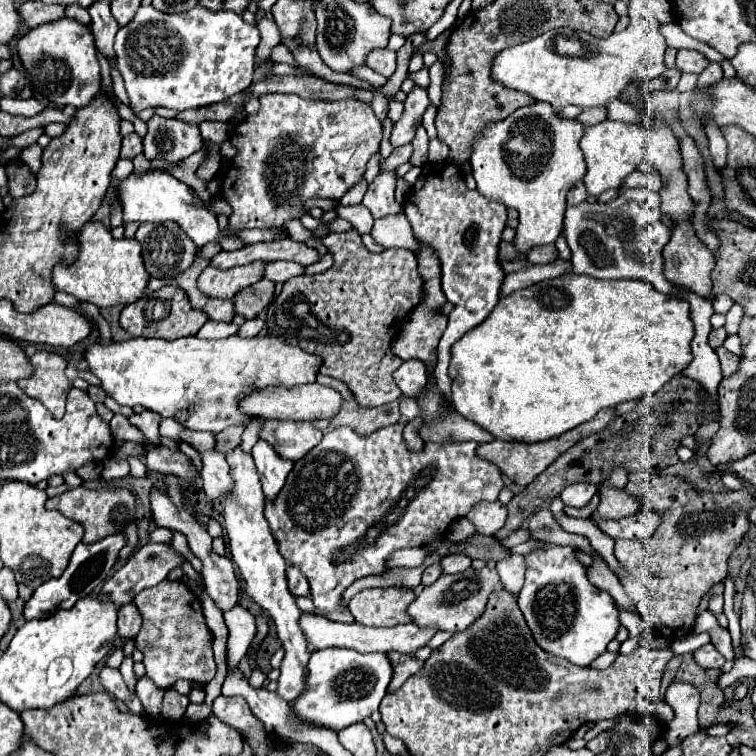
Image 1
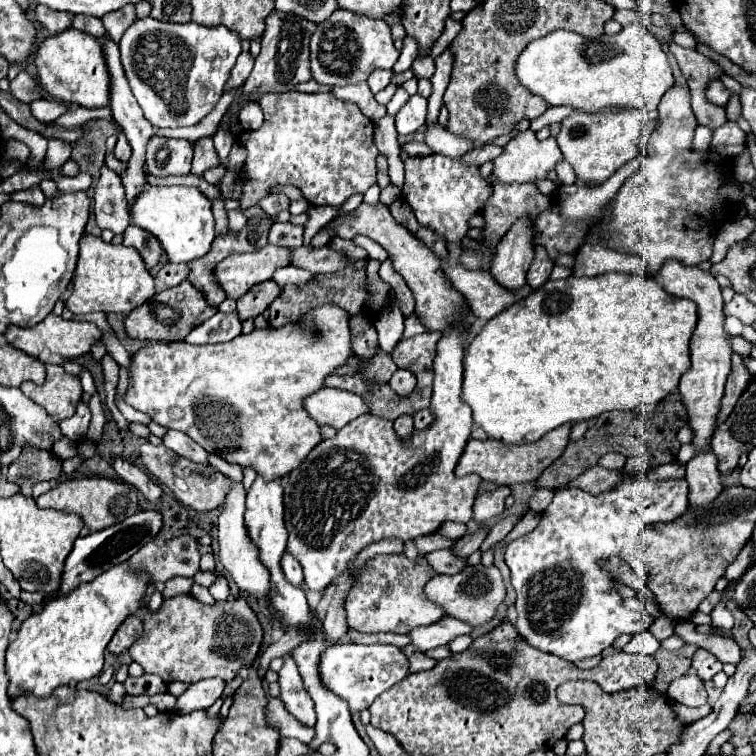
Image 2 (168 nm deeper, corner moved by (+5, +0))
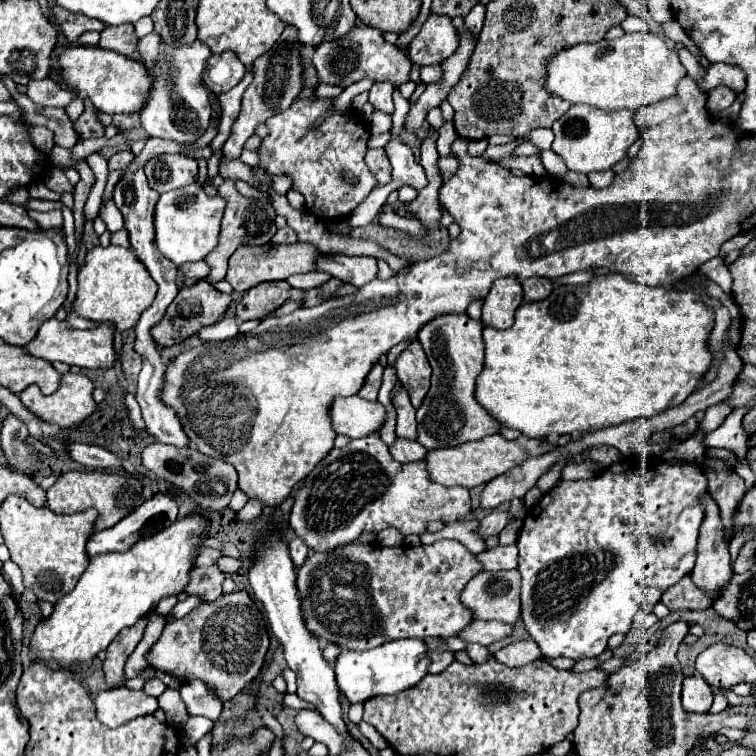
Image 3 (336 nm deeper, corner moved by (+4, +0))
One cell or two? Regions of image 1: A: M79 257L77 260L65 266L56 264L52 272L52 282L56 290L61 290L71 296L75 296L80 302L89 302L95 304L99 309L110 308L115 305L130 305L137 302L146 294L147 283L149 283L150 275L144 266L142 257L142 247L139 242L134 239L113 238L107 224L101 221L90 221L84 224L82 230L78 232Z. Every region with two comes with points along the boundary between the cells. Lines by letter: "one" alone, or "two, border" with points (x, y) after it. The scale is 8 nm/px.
A: one

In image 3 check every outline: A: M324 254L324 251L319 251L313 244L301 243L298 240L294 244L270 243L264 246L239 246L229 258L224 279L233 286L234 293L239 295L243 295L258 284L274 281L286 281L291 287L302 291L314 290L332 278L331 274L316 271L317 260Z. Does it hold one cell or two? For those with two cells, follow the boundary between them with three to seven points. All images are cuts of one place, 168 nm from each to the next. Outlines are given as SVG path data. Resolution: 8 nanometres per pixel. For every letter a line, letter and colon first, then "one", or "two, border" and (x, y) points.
A: two, border (315, 271), (296, 273), (290, 275), (285, 280)

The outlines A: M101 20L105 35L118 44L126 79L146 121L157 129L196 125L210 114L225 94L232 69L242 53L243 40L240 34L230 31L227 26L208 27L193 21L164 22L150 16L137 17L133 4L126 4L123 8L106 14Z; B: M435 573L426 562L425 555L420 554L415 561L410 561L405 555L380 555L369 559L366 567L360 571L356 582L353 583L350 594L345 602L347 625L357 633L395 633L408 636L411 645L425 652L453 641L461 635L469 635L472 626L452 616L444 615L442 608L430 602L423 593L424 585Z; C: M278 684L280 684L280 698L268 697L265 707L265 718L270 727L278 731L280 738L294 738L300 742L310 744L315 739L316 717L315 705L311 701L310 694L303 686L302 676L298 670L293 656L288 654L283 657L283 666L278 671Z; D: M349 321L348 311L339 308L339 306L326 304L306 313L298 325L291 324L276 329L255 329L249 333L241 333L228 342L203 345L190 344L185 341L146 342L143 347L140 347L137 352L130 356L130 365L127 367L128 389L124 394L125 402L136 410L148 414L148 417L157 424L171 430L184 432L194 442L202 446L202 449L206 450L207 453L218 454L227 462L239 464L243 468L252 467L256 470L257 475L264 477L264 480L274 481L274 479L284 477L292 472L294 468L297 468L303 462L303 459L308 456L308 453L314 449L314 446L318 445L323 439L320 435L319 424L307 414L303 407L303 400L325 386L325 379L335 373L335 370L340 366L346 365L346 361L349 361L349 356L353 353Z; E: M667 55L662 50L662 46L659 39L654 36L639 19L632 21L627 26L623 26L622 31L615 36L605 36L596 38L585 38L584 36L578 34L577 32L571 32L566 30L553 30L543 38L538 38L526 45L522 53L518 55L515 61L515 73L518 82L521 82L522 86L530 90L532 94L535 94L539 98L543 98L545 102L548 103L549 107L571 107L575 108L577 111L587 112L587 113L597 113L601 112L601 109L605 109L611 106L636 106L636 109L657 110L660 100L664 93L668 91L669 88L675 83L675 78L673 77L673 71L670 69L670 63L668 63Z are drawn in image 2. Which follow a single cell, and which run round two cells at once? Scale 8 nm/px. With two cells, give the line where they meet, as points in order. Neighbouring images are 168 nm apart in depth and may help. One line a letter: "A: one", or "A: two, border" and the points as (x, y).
A: two, border (137, 17), (121, 34), (117, 43)
B: two, border (444, 615), (432, 624), (416, 626), (404, 634)
C: two, border (280, 697), (280, 701), (293, 715), (304, 724), (314, 727)
D: one
E: one

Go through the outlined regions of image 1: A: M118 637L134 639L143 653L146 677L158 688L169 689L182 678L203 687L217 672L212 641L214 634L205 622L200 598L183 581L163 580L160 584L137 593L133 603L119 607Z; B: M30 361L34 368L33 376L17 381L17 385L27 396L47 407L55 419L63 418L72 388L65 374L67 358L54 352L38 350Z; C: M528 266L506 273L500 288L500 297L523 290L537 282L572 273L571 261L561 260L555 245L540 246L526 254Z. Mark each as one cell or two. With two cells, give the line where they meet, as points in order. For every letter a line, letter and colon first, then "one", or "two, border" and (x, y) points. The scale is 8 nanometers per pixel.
A: two, border (133, 602), (141, 618), (140, 628), (134, 639)
B: one
C: two, border (559, 258), (550, 263), (529, 263)

